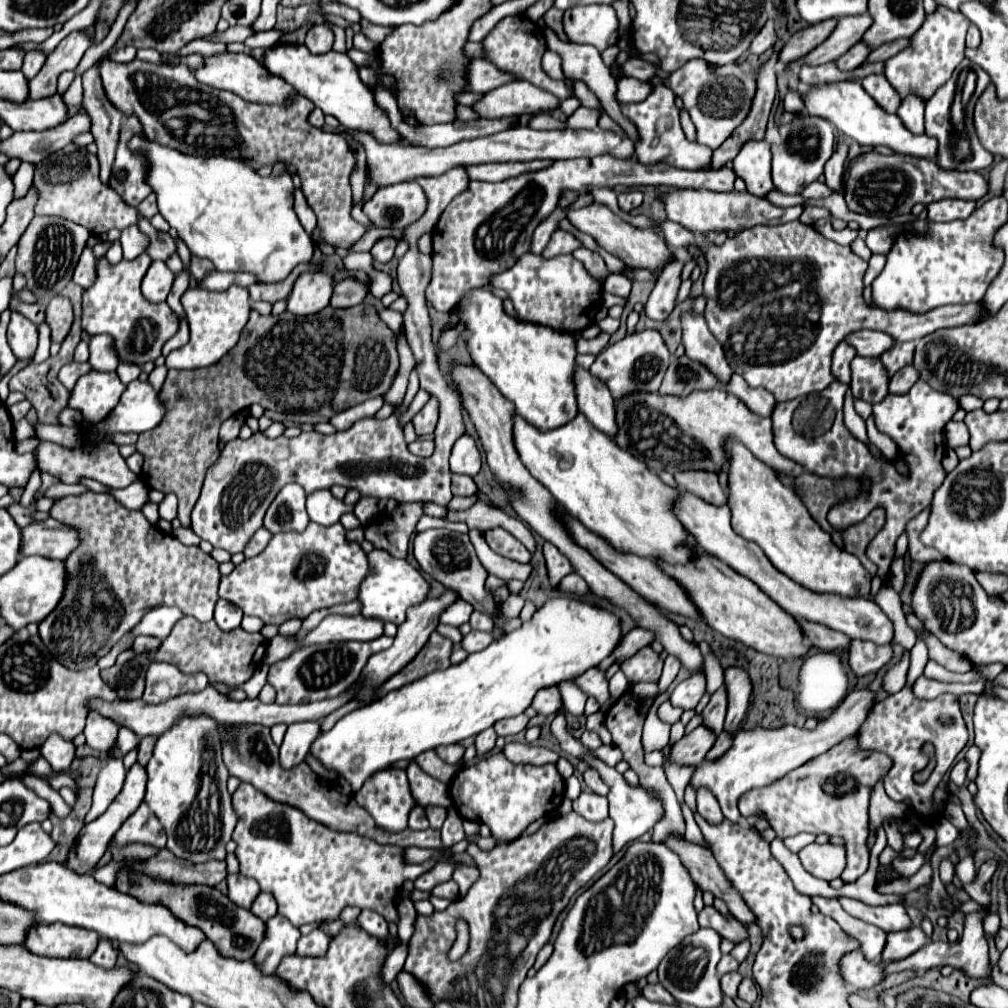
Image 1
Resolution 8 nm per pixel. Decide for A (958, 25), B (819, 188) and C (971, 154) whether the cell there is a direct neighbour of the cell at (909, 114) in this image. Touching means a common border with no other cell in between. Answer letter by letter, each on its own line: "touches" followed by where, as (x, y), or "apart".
A: touches (916, 94)
B: apart
C: touches (924, 116)

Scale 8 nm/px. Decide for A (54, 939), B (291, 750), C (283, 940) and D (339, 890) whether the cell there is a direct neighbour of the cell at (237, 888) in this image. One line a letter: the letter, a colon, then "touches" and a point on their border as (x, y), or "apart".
A: apart
B: apart
C: apart
D: touches (252, 878)

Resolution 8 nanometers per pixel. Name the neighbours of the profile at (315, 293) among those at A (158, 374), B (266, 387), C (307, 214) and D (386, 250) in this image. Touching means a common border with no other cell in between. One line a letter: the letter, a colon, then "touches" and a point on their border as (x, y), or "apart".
A: apart
B: touches (309, 314)
C: apart
D: apart

